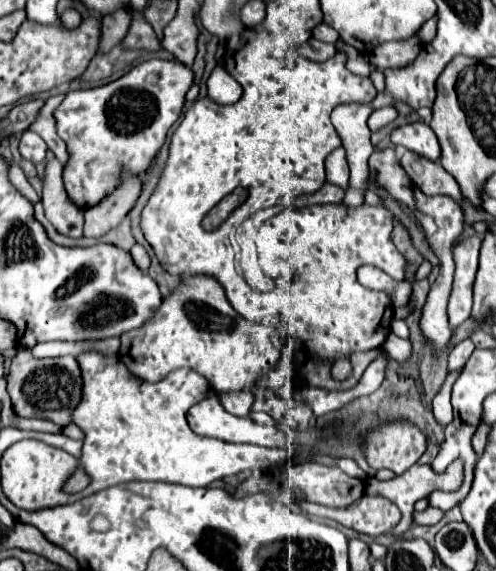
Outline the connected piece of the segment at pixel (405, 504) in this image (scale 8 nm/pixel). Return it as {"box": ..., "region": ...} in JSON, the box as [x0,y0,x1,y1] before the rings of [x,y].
{"box":[365,459,463,539],"region":[[[461,459],[452,462],[449,467],[447,467],[445,473],[433,471],[433,467],[431,467],[429,463],[427,463],[427,465],[417,463],[417,465],[413,465],[413,469],[409,469],[407,473],[403,473],[403,475],[391,479],[391,481],[379,481],[377,477],[371,477],[371,479],[367,477],[367,479],[365,479],[365,493],[367,493],[367,495],[381,495],[381,497],[393,501],[393,503],[401,509],[403,521],[399,523],[399,527],[395,527],[395,529],[391,531],[391,535],[397,537],[397,539],[403,539],[405,533],[413,527],[413,513],[415,513],[413,505],[415,505],[415,501],[419,501],[419,499],[423,499],[423,497],[429,497],[429,493],[433,493],[433,489],[456,491],[461,487],[461,481],[463,481],[463,463],[461,463]]]}

